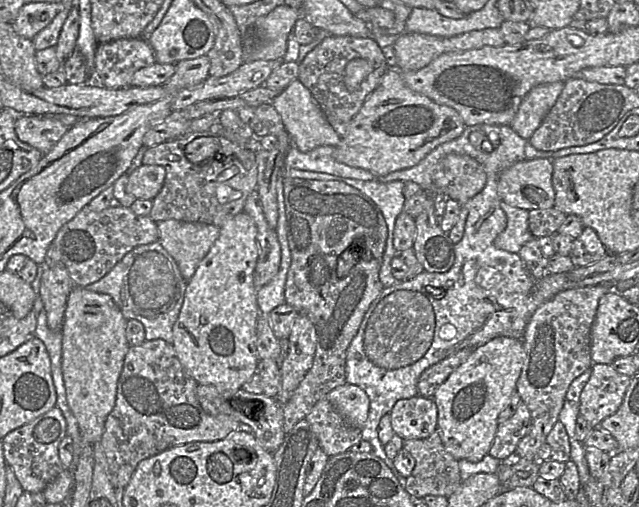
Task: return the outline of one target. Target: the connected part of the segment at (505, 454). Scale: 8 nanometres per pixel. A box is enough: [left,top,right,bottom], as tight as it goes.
[488,403,530,462]

